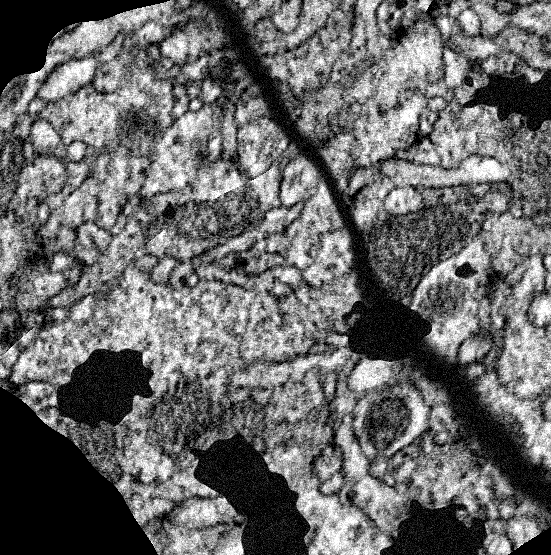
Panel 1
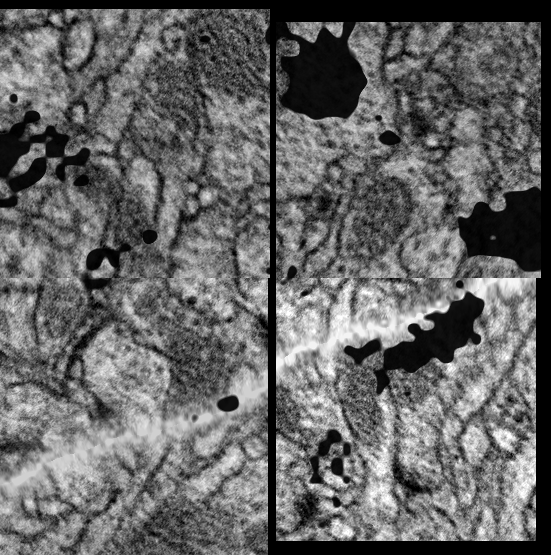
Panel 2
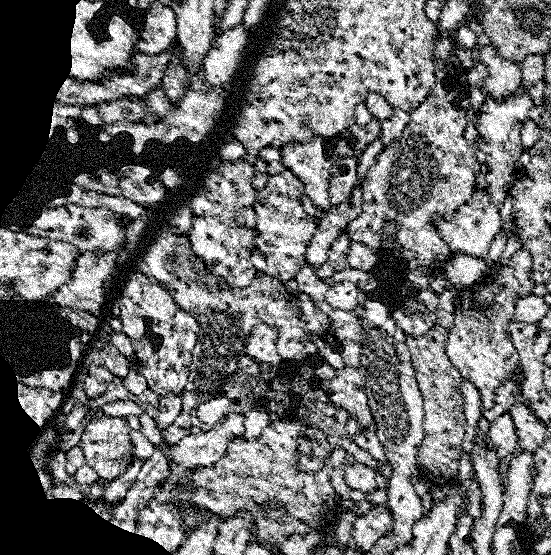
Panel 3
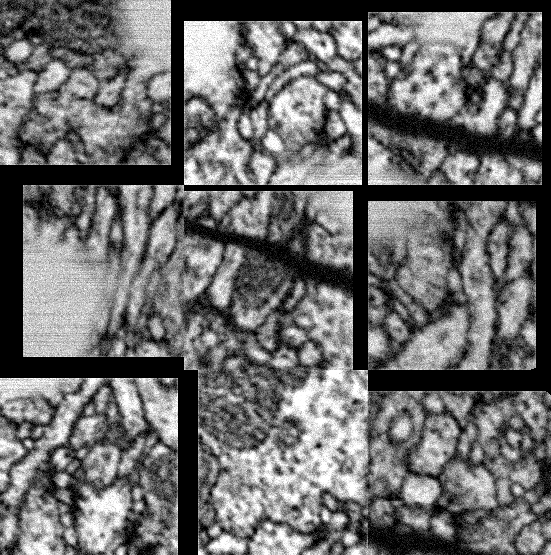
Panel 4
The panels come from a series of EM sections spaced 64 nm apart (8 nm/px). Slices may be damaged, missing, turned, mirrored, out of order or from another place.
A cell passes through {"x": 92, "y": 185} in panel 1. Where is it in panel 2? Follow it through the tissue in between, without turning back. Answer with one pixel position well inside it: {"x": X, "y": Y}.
{"x": 463, "y": 123}

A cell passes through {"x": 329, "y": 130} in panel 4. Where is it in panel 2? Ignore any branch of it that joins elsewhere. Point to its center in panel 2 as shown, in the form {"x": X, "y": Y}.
{"x": 121, "y": 477}

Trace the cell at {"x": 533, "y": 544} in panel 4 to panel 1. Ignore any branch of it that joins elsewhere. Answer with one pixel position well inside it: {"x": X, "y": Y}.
{"x": 176, "y": 45}

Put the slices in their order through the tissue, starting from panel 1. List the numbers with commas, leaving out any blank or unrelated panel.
1, 2, 3, 4

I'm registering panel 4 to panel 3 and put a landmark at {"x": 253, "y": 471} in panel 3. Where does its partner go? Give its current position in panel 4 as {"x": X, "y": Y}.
{"x": 65, "y": 111}

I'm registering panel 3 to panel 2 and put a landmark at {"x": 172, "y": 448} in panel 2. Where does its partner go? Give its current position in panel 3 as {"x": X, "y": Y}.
{"x": 181, "y": 414}

